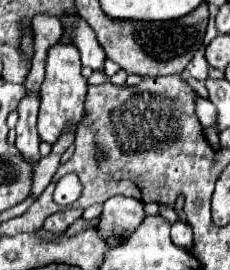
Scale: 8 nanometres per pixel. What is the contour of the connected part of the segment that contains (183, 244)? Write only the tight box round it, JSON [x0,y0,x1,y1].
[171,220,193,250]

